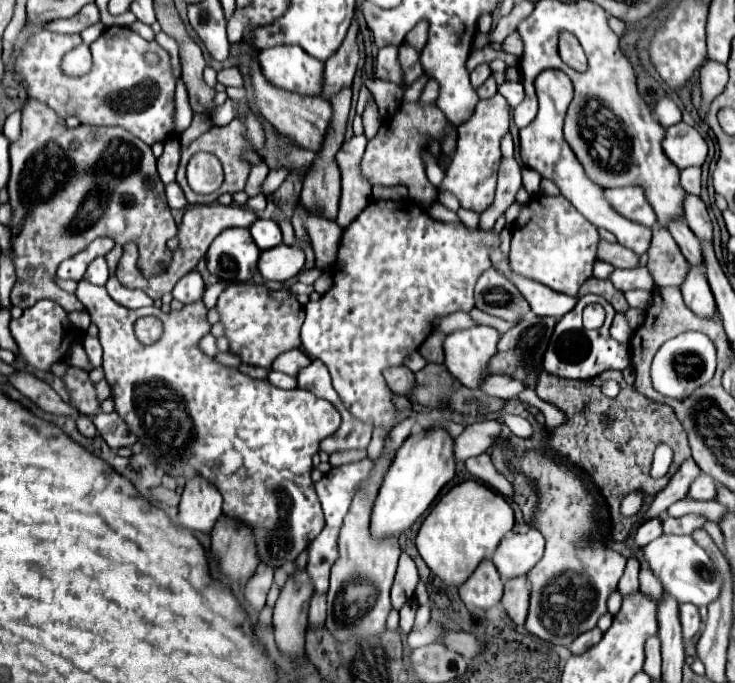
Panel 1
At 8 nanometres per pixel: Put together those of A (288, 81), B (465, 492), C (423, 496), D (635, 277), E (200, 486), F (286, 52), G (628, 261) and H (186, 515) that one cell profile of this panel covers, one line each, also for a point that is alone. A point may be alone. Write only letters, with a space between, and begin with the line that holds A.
A F
B
C
D
E H
G

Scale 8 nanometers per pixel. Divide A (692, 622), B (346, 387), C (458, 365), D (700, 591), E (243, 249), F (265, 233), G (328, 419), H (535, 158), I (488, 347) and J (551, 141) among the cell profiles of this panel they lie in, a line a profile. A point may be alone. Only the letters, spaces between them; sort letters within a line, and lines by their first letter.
A
B
C I
D
E
F
G
H J

